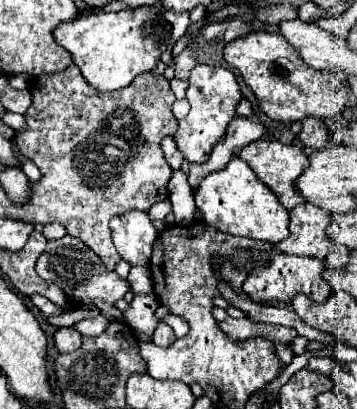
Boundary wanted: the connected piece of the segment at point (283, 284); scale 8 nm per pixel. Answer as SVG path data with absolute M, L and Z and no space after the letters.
M274 252L272 264L268 264L268 268L256 268L256 272L250 272L246 282L242 284L242 290L256 304L268 304L268 302L290 304L296 294L304 294L314 302L324 302L330 296L330 288L328 282L320 278L322 272L324 272L324 264L320 264L320 260L316 258Z

